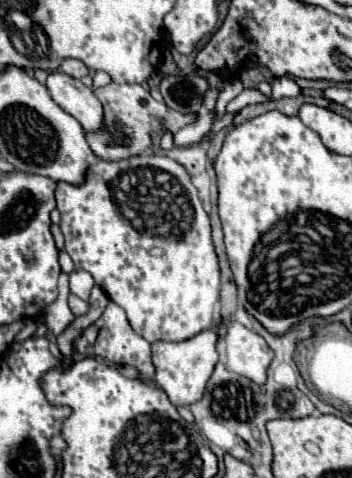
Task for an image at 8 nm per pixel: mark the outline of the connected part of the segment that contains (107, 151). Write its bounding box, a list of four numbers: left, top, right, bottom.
[85,83,197,161]

